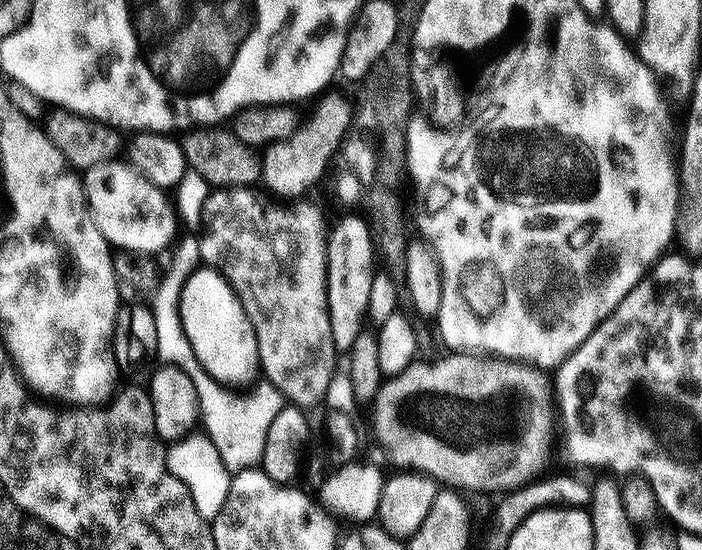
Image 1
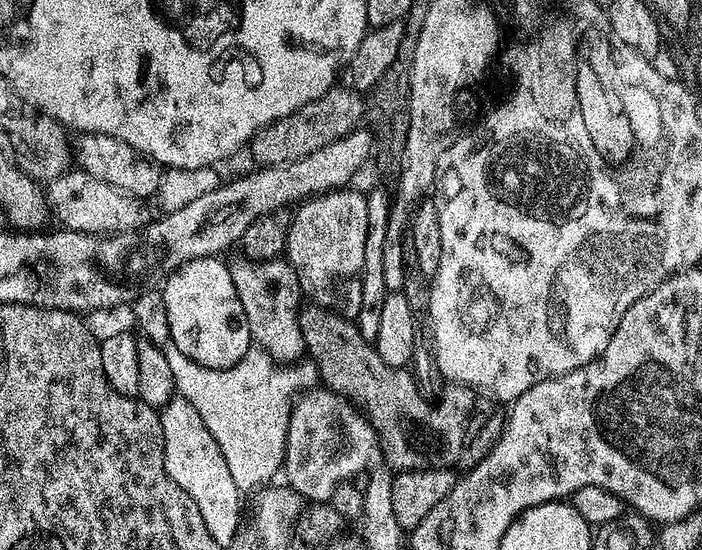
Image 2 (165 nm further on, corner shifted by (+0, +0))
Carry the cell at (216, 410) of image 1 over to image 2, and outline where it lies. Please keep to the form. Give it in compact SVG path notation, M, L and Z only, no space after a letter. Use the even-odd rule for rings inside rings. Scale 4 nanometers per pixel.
M171 342L165 343L162 348L166 362L174 374L179 395L183 396L198 414L202 414L202 422L206 422L206 430L214 434L214 442L222 450L222 458L226 458L226 466L230 466L230 478L234 478L234 486L241 490L267 485L281 471L284 463L284 443L288 440L288 420L292 417L294 392L299 393L307 389L314 380L311 367L293 370L288 366L277 366L277 363L259 346L249 347L243 360L234 368L207 368L182 354L178 346Z

